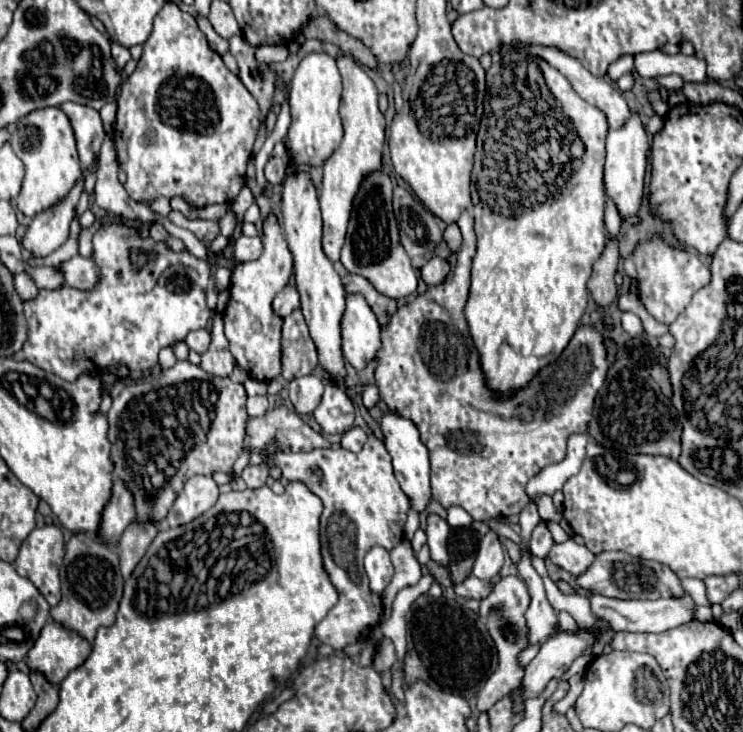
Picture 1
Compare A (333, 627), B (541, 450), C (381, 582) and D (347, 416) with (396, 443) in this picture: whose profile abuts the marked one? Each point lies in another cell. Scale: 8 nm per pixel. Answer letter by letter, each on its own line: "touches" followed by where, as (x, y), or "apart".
A: touches (395, 476)
B: touches (421, 441)
C: apart
D: apart

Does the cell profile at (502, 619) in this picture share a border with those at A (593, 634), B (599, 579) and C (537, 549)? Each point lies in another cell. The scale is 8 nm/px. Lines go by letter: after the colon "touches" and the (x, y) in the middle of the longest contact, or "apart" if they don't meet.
A: touches (522, 678)
B: apart
C: apart

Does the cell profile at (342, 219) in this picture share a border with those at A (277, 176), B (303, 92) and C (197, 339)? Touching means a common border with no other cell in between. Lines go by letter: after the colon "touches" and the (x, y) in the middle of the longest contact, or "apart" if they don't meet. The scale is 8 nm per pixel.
A: apart
B: touches (339, 112)
C: apart

